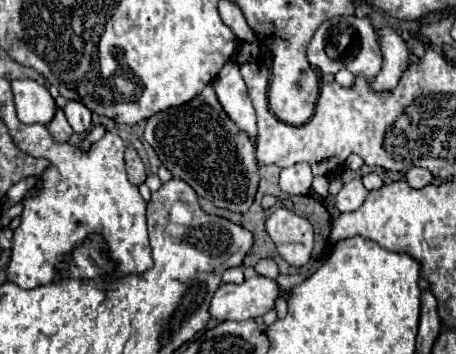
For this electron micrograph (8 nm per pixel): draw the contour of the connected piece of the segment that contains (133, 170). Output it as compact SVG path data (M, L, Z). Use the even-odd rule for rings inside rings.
M132 148L126 150L126 172L128 172L128 180L130 180L130 184L134 184L134 186L142 184L144 178L146 178L144 164L142 164L142 160L138 158L136 150L132 150Z

